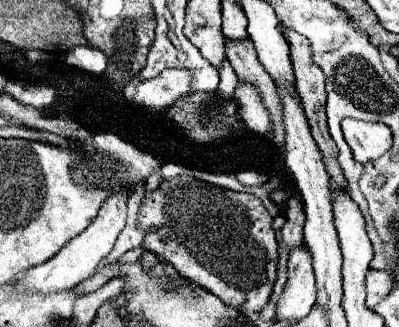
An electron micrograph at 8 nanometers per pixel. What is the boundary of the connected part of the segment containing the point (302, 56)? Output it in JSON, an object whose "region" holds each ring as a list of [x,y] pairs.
{"region":[[[284,32],[288,44],[290,44],[290,58],[292,58],[292,64],[294,64],[294,74],[296,74],[296,86],[298,86],[298,94],[302,98],[302,104],[304,104],[304,112],[306,112],[306,118],[308,118],[308,124],[312,128],[312,136],[316,140],[316,144],[320,146],[322,154],[324,154],[324,162],[326,162],[326,170],[330,174],[330,180],[338,186],[338,188],[346,188],[346,178],[342,176],[342,170],[338,166],[338,148],[328,132],[328,122],[326,122],[326,88],[324,88],[324,72],[314,66],[312,62],[312,54],[310,54],[310,48],[308,48],[308,40],[296,32]]]}

